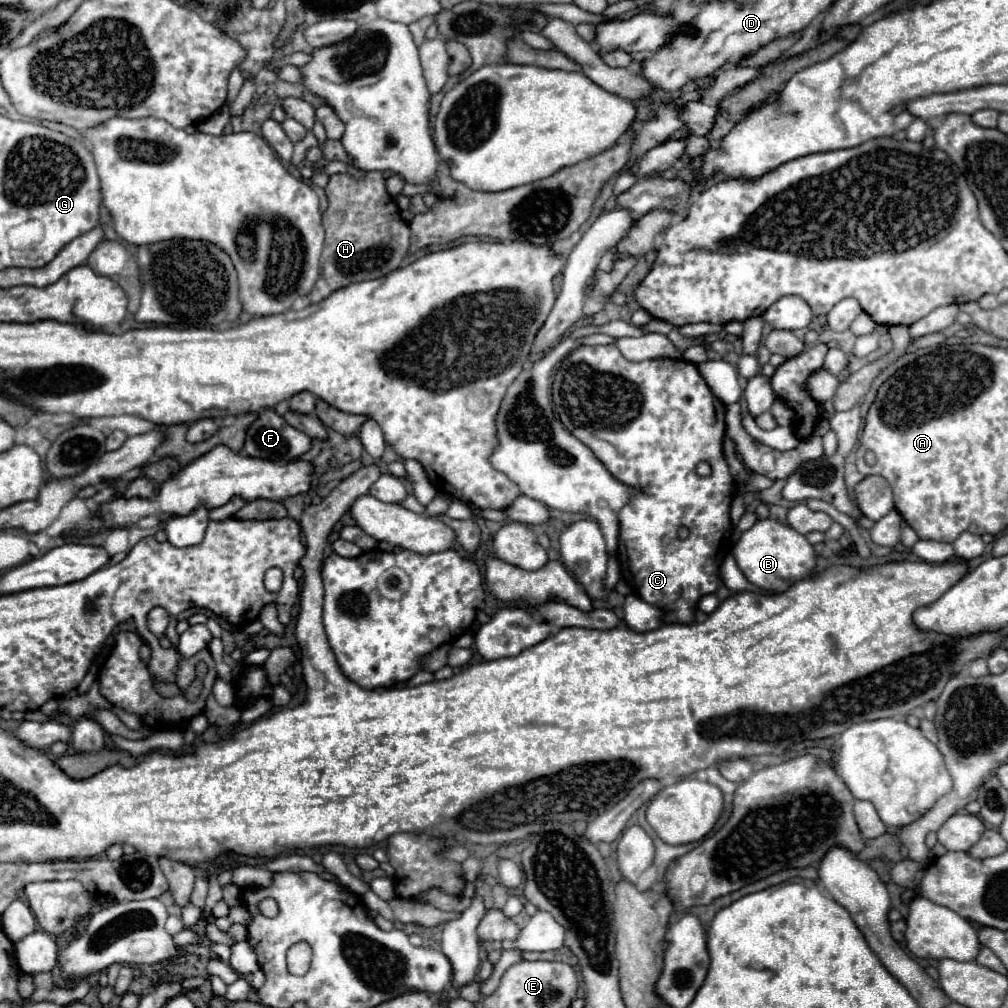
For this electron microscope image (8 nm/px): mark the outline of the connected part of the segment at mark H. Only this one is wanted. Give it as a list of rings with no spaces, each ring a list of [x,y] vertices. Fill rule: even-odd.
[[[369,171],[365,179],[357,181],[349,175],[331,175],[331,181],[325,187],[329,207],[323,213],[323,227],[325,227],[325,249],[321,255],[321,277],[317,279],[309,299],[311,303],[319,303],[329,297],[333,291],[347,287],[351,283],[367,281],[383,277],[405,263],[409,251],[409,223],[399,215],[399,207],[393,197],[387,193],[385,177],[381,171]]]

